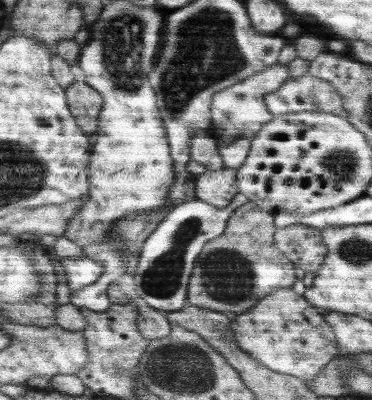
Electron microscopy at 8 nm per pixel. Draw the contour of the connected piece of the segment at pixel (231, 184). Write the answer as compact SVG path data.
M225 167L220 171L207 170L194 177L195 197L217 208L230 205L230 201L238 193L236 173L237 170Z

